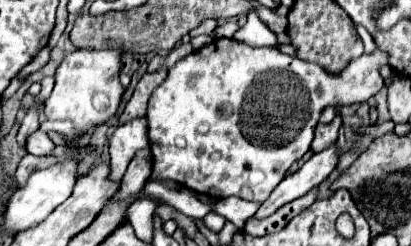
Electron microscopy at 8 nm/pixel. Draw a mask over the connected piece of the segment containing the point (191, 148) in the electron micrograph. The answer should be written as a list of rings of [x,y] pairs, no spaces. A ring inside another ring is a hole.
[[[217,38],[181,58],[149,100],[147,122],[149,148],[153,156],[151,178],[169,178],[189,190],[213,198],[239,196],[245,200],[265,202],[271,190],[285,178],[291,164],[309,150],[321,110],[325,106],[359,104],[375,96],[383,88],[383,66],[387,66],[387,54],[383,54],[383,50],[375,50],[351,60],[341,74],[329,74],[319,64],[283,54],[275,46],[253,48],[233,38]]]

